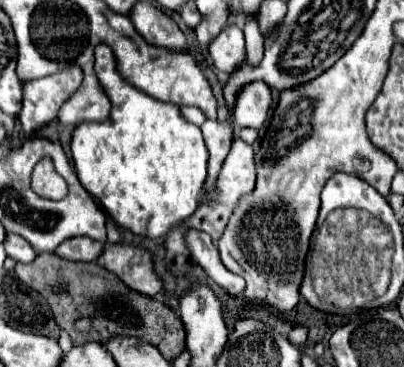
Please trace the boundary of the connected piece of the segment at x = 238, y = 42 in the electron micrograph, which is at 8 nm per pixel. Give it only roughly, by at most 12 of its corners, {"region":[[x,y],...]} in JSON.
{"region":[[228,24],[208,48],[226,74],[246,62],[244,32]]}

